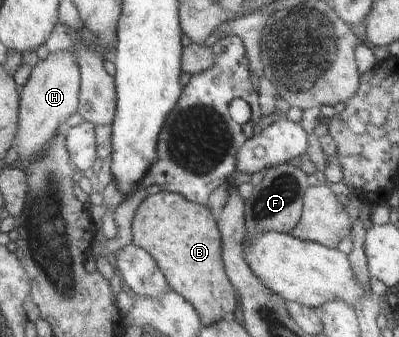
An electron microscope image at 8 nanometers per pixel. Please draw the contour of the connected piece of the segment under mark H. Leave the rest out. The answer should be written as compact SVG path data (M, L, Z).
M71 50L50 53L47 59L39 60L33 67L22 91L22 106L19 107L19 133L17 139L25 154L21 159L30 160L31 153L41 151L59 127L78 111L81 96L81 66L78 56Z

